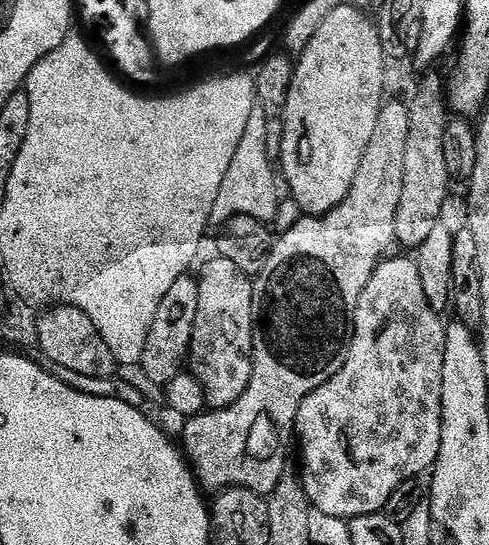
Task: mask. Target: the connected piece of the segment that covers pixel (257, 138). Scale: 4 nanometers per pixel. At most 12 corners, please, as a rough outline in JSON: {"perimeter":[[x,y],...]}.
{"perimeter":[[257,103],[214,199],[209,226],[275,222],[282,200]]}

